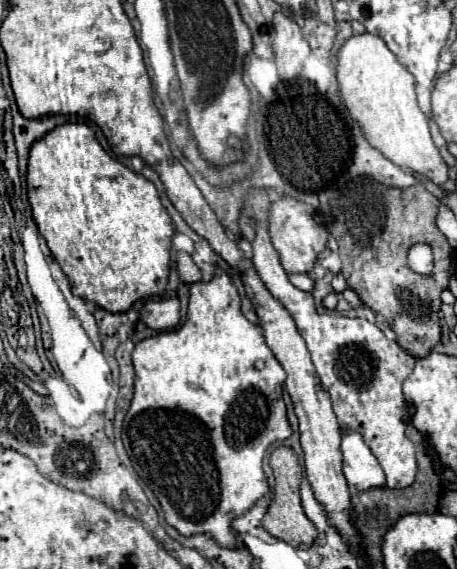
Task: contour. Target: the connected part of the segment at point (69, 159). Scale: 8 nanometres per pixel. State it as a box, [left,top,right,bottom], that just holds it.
[27,124,173,312]

